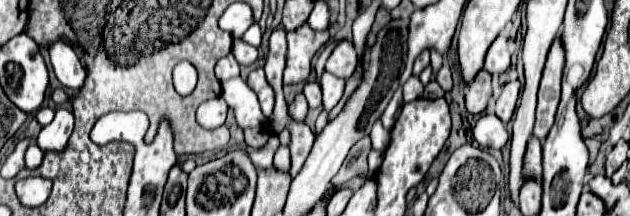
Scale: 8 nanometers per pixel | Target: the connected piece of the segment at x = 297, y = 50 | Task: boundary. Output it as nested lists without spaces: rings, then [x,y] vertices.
[[[306,23],[288,33],[288,55],[284,67],[286,83],[304,83],[310,75],[312,57],[330,39],[328,31],[312,31]]]

